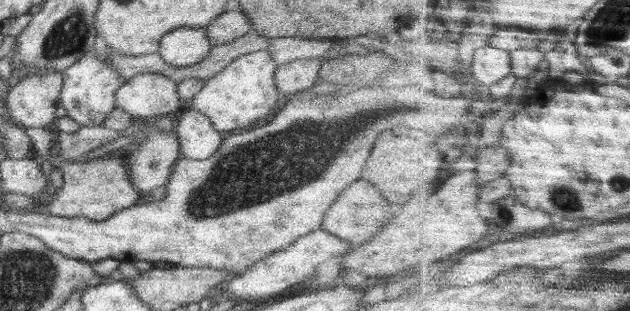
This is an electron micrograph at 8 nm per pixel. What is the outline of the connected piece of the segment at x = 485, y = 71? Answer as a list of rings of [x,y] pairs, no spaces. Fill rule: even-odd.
[[[493,46],[476,52],[470,73],[474,86],[491,87],[512,75],[512,69],[512,51]]]

